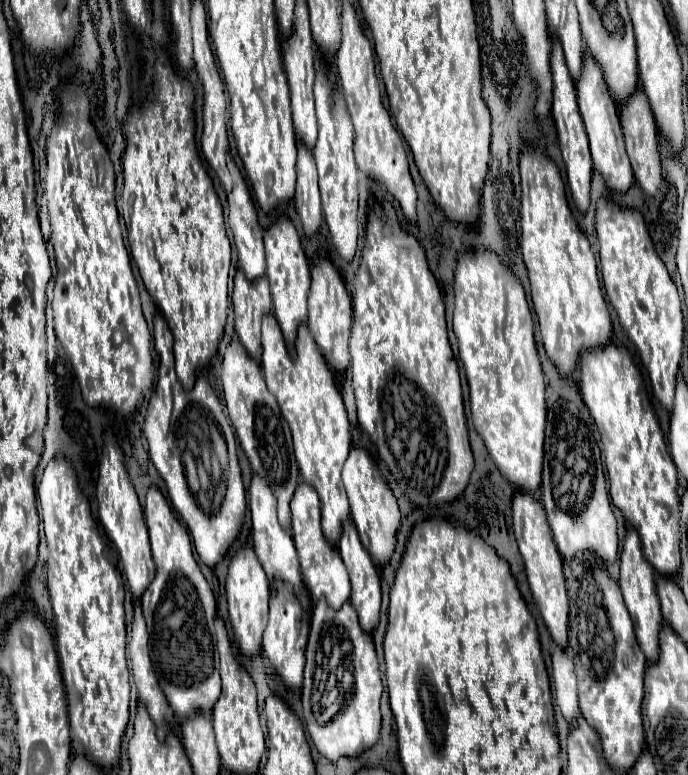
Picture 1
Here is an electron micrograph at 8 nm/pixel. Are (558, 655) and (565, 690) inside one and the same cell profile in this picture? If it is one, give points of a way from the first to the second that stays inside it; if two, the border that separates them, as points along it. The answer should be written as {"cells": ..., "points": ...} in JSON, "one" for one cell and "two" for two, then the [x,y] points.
{"cells":"one","points":[[563,673]]}

